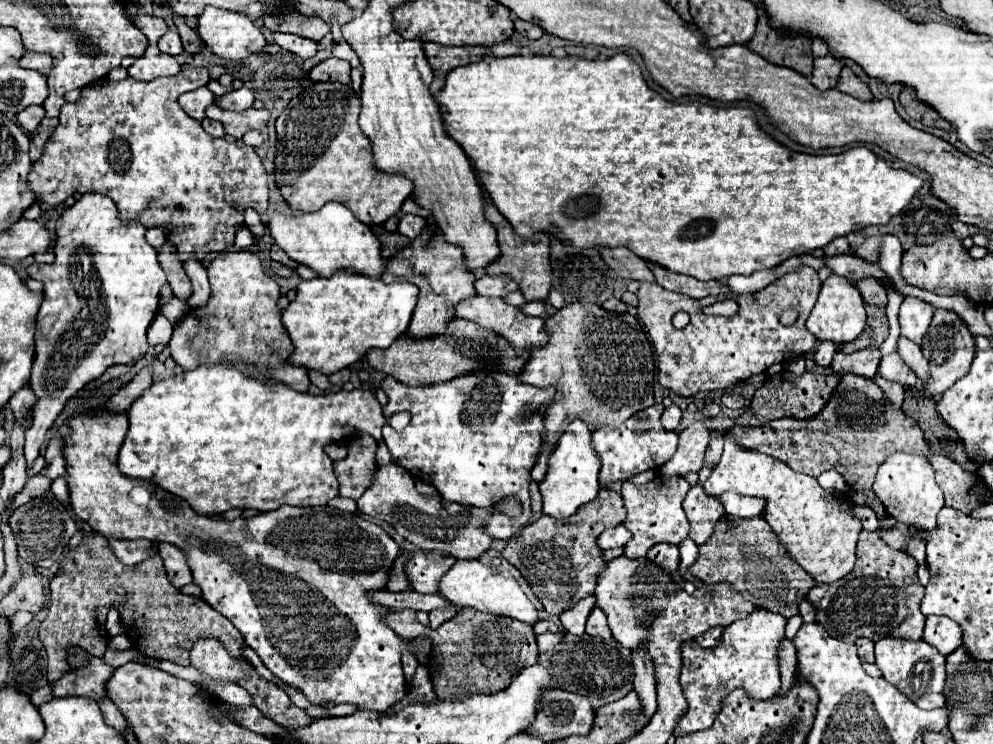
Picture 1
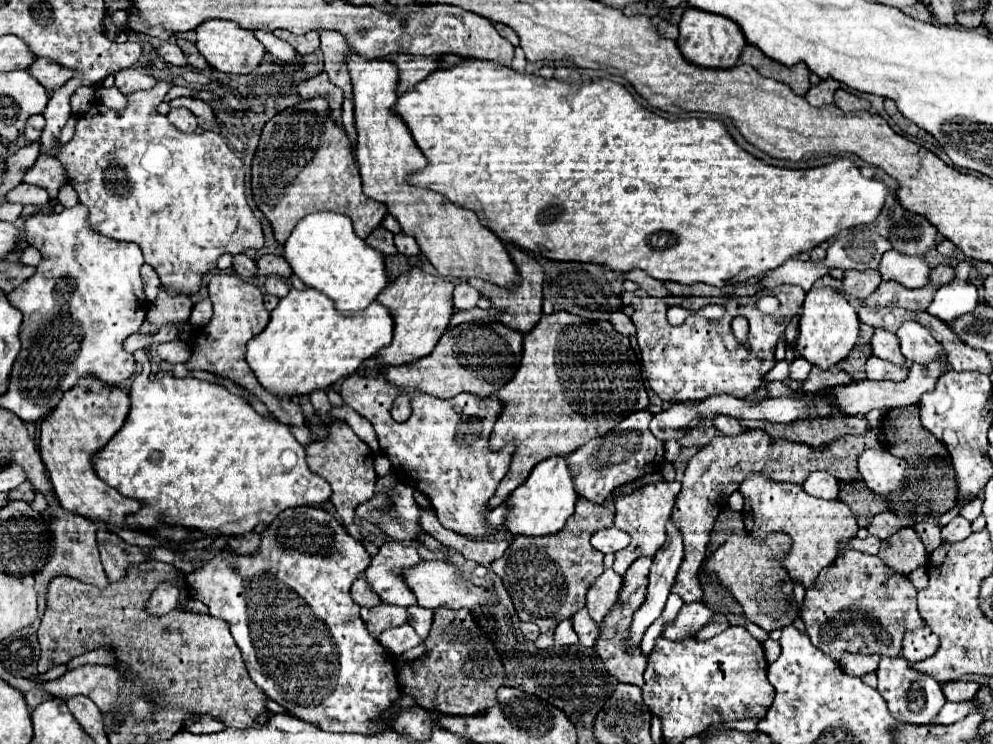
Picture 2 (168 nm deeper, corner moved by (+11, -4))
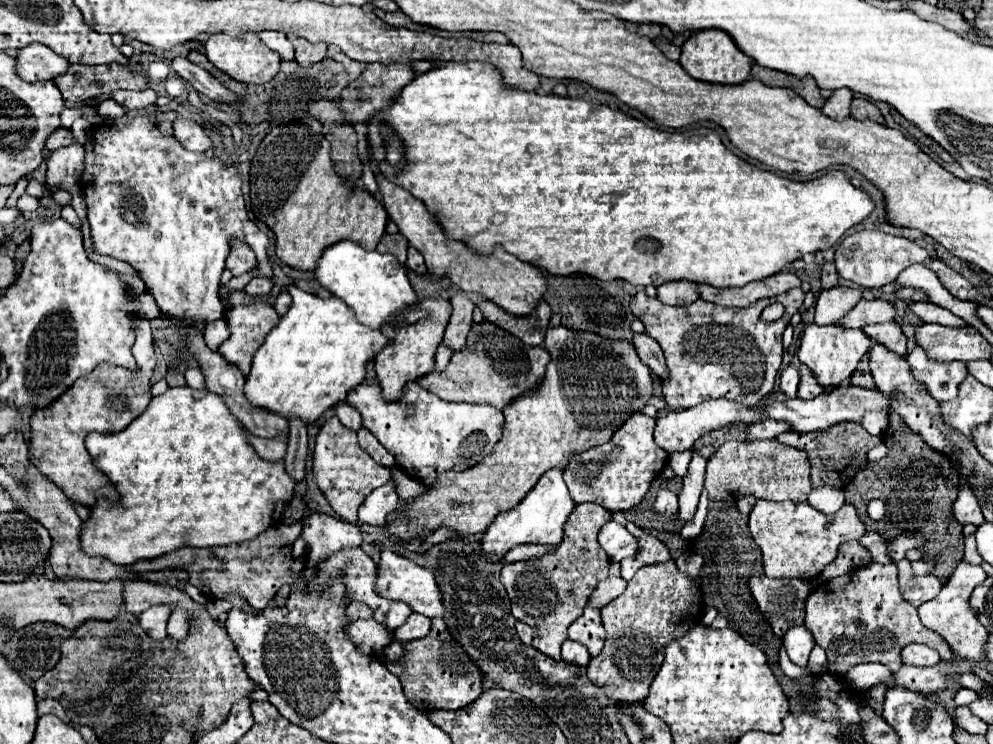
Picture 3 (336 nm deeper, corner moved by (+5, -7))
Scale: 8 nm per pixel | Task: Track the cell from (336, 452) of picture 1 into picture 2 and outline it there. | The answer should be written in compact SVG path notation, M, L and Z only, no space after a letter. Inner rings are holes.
M216 273L210 279L210 283L208 283L208 293L210 293L210 301L214 305L214 317L212 317L212 321L204 329L196 329L194 331L192 347L196 351L192 351L192 357L186 363L186 367L188 369L204 369L204 371L218 373L222 377L230 377L232 381L236 381L238 385L242 385L244 389L248 389L252 395L256 395L270 409L270 413L280 423L290 425L298 443L308 445L310 443L310 433L308 433L308 427L306 427L302 409L298 405L298 399L278 399L276 395L272 395L270 391L266 391L258 383L258 379L254 377L254 373L248 367L248 363L244 361L246 343L254 335L258 335L258 331L262 331L268 325L268 321L270 321L270 313L264 307L264 295L262 295L262 291L256 285L250 285L250 283L242 281L238 275Z

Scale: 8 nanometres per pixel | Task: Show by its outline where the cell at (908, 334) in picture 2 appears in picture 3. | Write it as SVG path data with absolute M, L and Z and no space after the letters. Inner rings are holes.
M914 344L914 348L906 356L910 370L914 372L916 380L926 384L926 390L938 400L952 400L958 396L958 384L968 376L968 368L964 362L936 362L928 360L924 348Z

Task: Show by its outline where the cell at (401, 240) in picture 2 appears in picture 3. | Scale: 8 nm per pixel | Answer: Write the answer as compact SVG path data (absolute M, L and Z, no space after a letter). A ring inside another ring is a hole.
M412 246L408 248L408 260L406 260L406 266L412 268L414 272L418 272L418 274L426 272L426 264L424 264L422 254L420 254L416 248L412 248Z

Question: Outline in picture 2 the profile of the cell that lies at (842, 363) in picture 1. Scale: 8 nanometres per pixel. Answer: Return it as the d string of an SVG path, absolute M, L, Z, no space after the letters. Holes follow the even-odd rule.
M812 367L808 377L800 383L800 391L804 393L818 393L822 389L830 389L830 387L836 387L836 385L846 385L850 383L852 377L848 377L848 373L840 371L838 367L830 367L828 371L822 371L818 367Z

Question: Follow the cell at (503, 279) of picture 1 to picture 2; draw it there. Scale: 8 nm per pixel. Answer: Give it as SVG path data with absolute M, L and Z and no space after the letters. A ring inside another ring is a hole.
M458 283L454 287L454 295L452 295L452 301L454 301L454 309L472 309L476 307L480 295L474 287L470 287L468 283Z

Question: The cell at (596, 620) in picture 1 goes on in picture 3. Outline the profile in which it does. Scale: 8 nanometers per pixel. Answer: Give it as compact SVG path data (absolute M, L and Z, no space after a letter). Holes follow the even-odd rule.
M586 606L584 614L570 624L568 638L584 644L592 656L598 656L604 646L604 626L600 622L600 612Z

